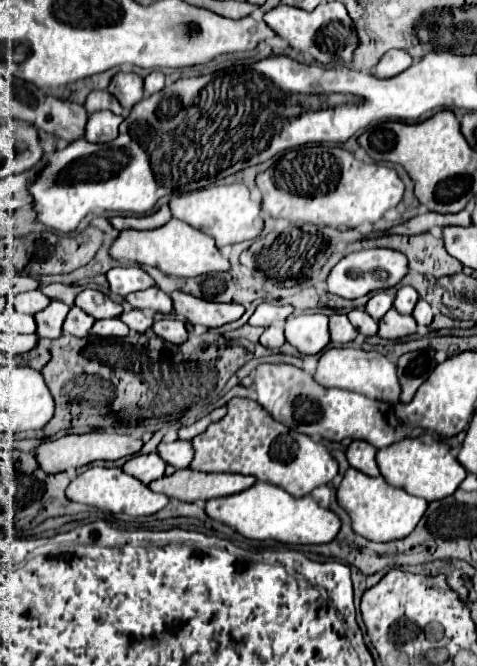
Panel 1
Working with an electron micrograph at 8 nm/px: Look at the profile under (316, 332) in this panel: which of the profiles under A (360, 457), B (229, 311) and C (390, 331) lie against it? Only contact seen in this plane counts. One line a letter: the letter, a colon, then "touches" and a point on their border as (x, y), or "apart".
A: apart
B: apart
C: apart

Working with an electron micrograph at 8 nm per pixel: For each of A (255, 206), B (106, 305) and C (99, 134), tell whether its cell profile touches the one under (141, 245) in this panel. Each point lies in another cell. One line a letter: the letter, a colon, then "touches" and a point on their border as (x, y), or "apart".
A: touches (199, 230)
B: apart
C: apart

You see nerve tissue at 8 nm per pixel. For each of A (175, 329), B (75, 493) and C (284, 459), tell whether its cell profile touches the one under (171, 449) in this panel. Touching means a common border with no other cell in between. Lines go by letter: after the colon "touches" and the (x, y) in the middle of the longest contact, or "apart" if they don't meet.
A: apart
B: apart
C: touches (194, 454)

